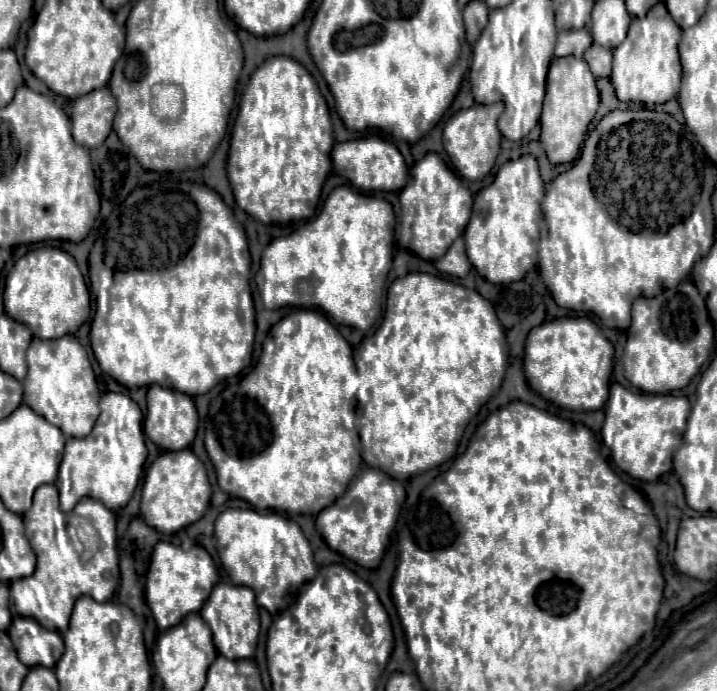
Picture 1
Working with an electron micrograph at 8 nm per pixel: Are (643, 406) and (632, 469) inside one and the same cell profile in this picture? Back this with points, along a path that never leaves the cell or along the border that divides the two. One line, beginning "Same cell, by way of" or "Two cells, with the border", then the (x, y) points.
Same cell, by way of (647, 420), (631, 446), (638, 463)

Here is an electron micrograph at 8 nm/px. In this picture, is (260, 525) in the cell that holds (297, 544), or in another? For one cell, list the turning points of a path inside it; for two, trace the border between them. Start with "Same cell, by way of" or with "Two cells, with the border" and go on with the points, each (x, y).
Same cell, by way of (299, 539), (287, 536), (279, 526)

